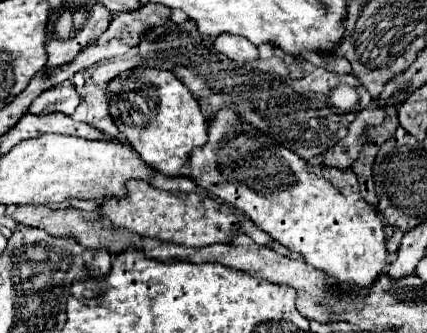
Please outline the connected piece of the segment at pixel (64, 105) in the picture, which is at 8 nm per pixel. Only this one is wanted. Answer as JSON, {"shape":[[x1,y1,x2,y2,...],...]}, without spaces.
{"shape":[[65,81,59,87,53,87,51,91,45,91,43,95,39,95,39,99,35,99,29,107,29,113,33,115,47,115,47,113,65,113,65,115,73,115,75,107,81,103,81,99,75,93,75,87]]}

